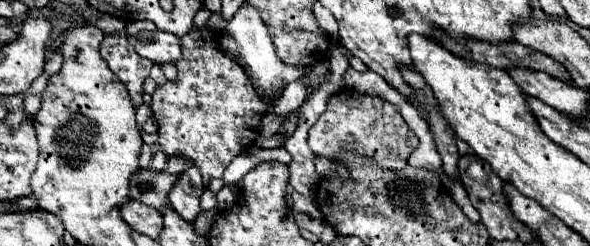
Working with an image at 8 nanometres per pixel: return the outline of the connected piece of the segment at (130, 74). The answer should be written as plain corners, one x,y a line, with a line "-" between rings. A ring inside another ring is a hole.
116,31
114,35
104,37
100,43
100,55
108,63
112,73
128,87
132,105
134,109
138,109
142,105
144,79
150,77
154,63
150,63
150,59
142,59
134,51
134,47
130,47
126,31

